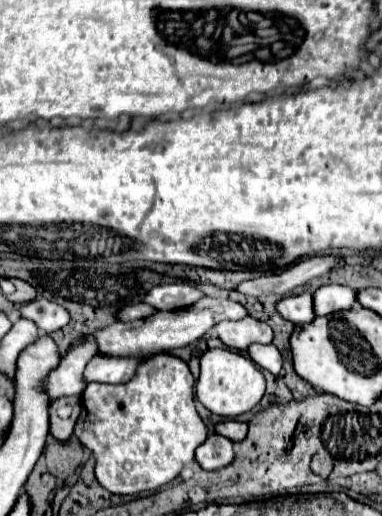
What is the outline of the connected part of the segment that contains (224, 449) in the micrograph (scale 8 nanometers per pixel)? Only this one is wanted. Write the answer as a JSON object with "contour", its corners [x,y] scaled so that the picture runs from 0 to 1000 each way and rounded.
{"contour":[[[552,841],[516,872],[510,872],[510,895],[531,911],[568,911],[589,899],[605,899],[610,891],[610,868],[605,853],[594,853],[579,841]]]}

